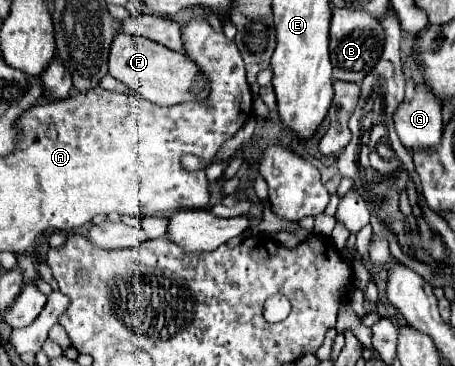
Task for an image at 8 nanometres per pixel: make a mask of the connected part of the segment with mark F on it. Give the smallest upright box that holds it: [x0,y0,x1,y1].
[109,33,209,103]

